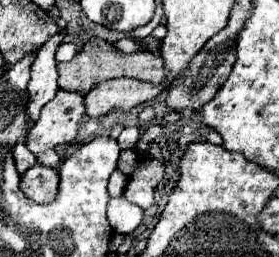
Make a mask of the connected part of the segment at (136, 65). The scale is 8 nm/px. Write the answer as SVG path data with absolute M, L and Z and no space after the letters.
M91 37L83 47L79 47L75 57L69 63L57 61L57 75L59 75L59 79L57 79L59 89L69 89L69 91L77 91L77 93L85 93L93 85L97 85L105 79L113 79L113 77L133 77L133 79L141 79L141 81L149 81L149 83L163 81L163 69L161 69L159 55L151 55L147 51L121 53L99 37Z

